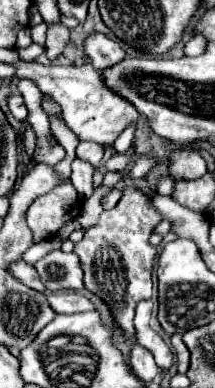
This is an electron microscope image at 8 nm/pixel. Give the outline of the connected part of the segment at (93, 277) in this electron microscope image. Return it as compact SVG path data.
M125 185L121 201L111 211L103 211L97 225L85 229L83 239L75 243L75 253L85 273L85 287L111 307L115 321L127 335L133 333L137 303L151 299L151 273L157 247L149 243L149 235L161 219L163 217L149 205L149 197L139 187Z

